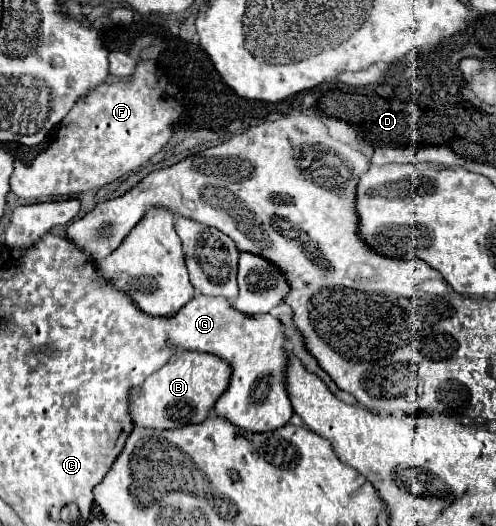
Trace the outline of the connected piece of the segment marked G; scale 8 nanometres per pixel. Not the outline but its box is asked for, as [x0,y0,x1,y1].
[167,293,293,433]

